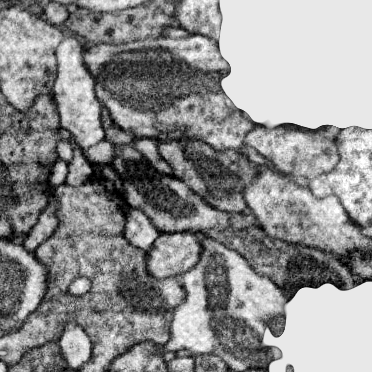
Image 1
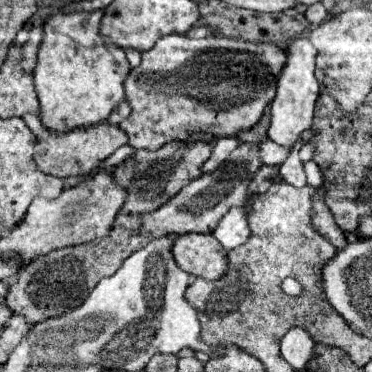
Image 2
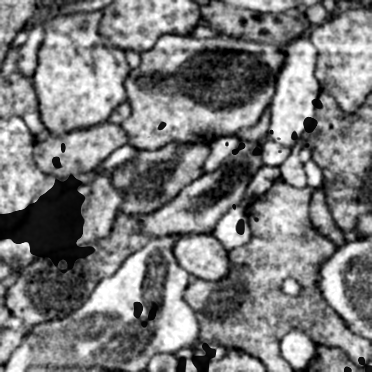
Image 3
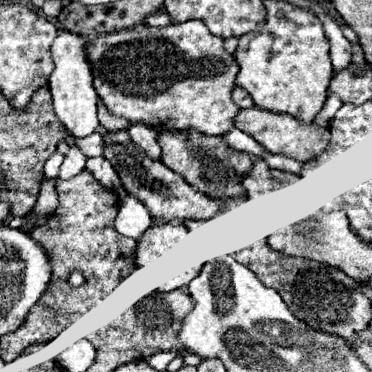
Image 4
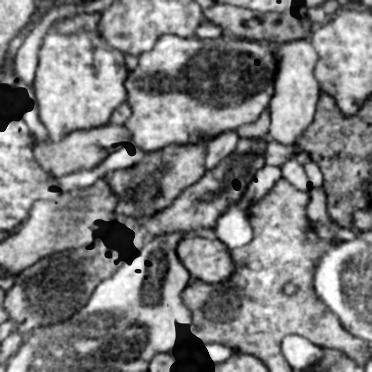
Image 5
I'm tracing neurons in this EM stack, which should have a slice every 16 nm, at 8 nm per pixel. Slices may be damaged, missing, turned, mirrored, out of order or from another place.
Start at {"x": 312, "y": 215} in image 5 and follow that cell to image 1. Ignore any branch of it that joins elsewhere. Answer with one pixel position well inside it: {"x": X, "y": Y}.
{"x": 47, "y": 222}

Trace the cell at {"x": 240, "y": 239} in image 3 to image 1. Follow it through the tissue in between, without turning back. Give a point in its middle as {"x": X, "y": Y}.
{"x": 138, "y": 232}

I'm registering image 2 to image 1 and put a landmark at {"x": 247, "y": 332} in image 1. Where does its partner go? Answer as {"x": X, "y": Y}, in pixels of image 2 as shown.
{"x": 124, "y": 332}

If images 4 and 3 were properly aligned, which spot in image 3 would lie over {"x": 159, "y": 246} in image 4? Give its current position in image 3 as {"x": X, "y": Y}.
{"x": 206, "y": 257}

